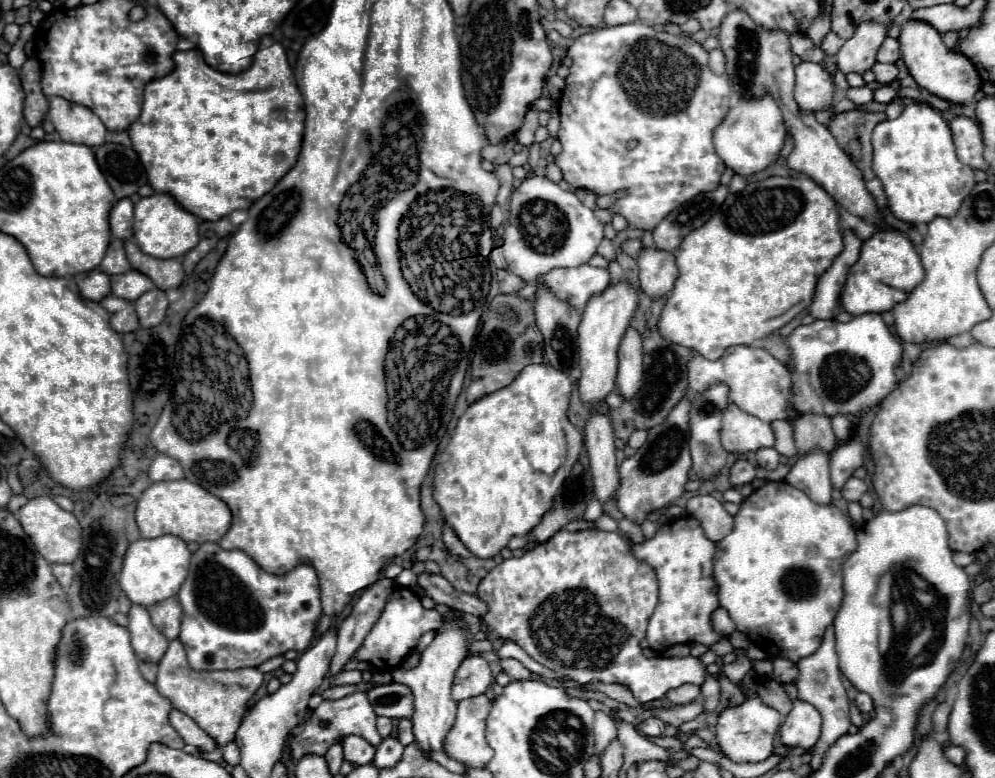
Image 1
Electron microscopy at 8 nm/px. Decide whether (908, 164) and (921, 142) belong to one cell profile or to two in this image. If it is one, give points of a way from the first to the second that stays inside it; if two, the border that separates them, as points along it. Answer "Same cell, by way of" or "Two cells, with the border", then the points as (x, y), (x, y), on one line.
Same cell, by way of (915, 153)

